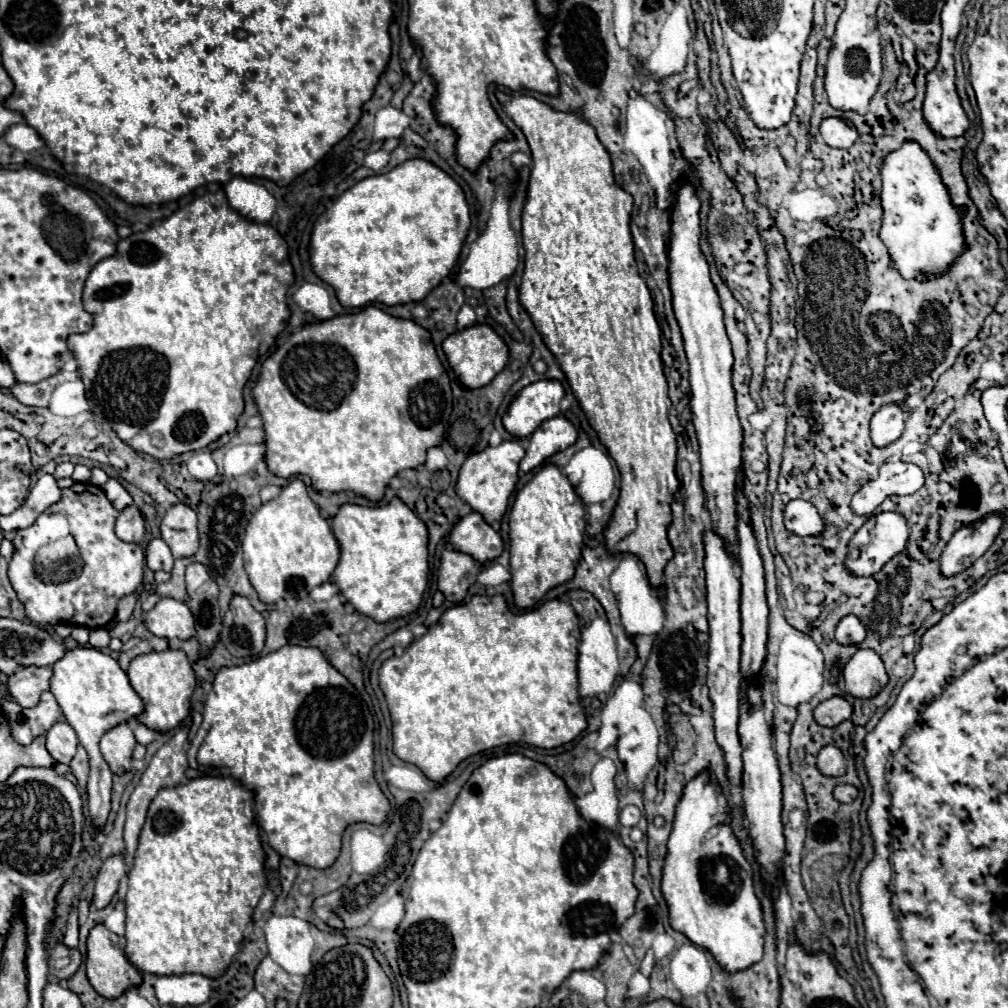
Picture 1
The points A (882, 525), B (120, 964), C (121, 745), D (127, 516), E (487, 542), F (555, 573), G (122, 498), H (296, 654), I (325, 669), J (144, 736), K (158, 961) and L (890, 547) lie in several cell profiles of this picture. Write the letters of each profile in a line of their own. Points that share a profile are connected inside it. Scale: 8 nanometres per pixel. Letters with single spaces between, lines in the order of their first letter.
A L
B
C
D
E
F
G
H I
J
K

